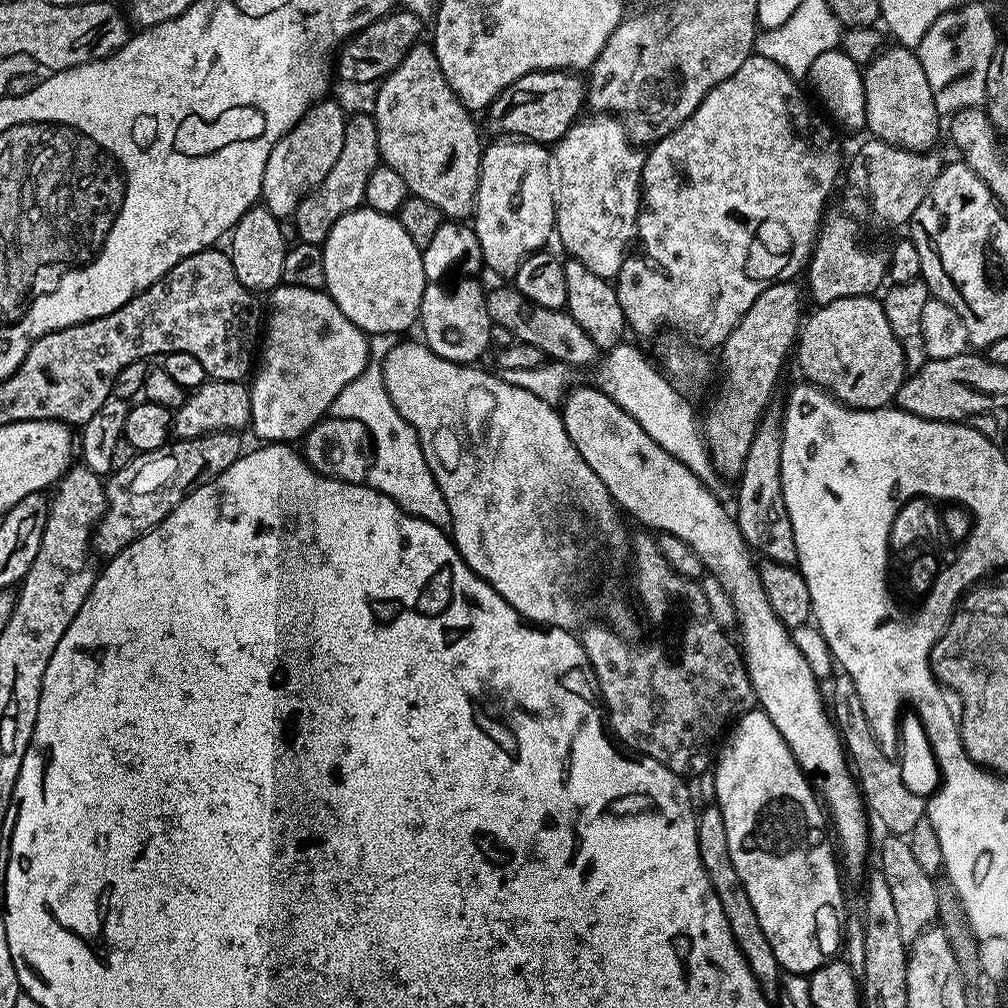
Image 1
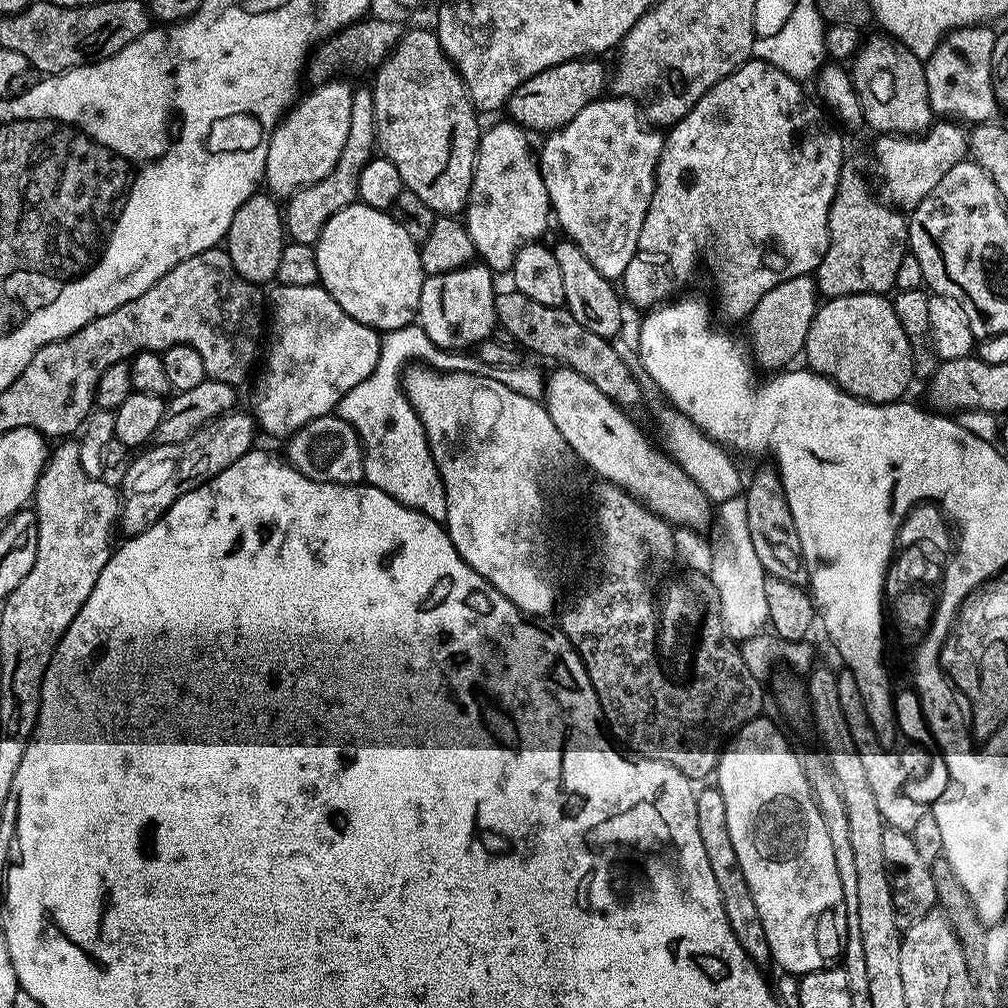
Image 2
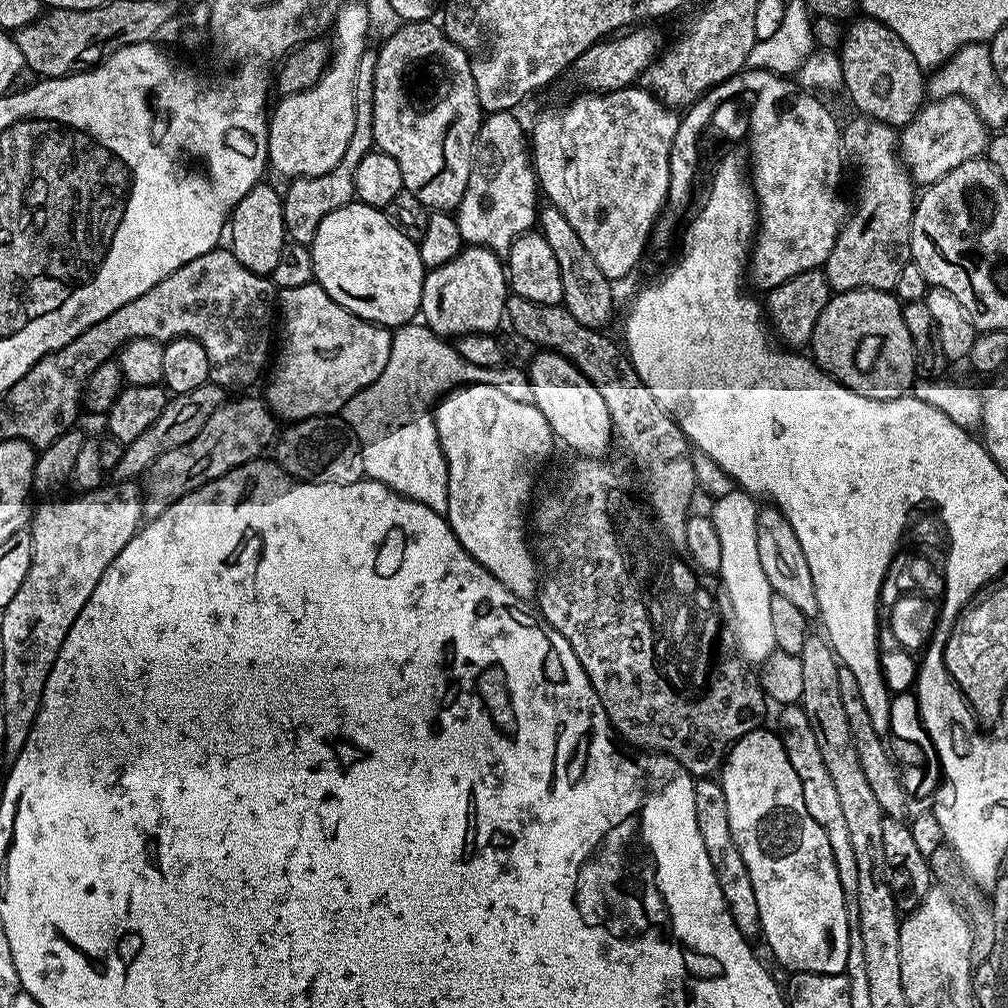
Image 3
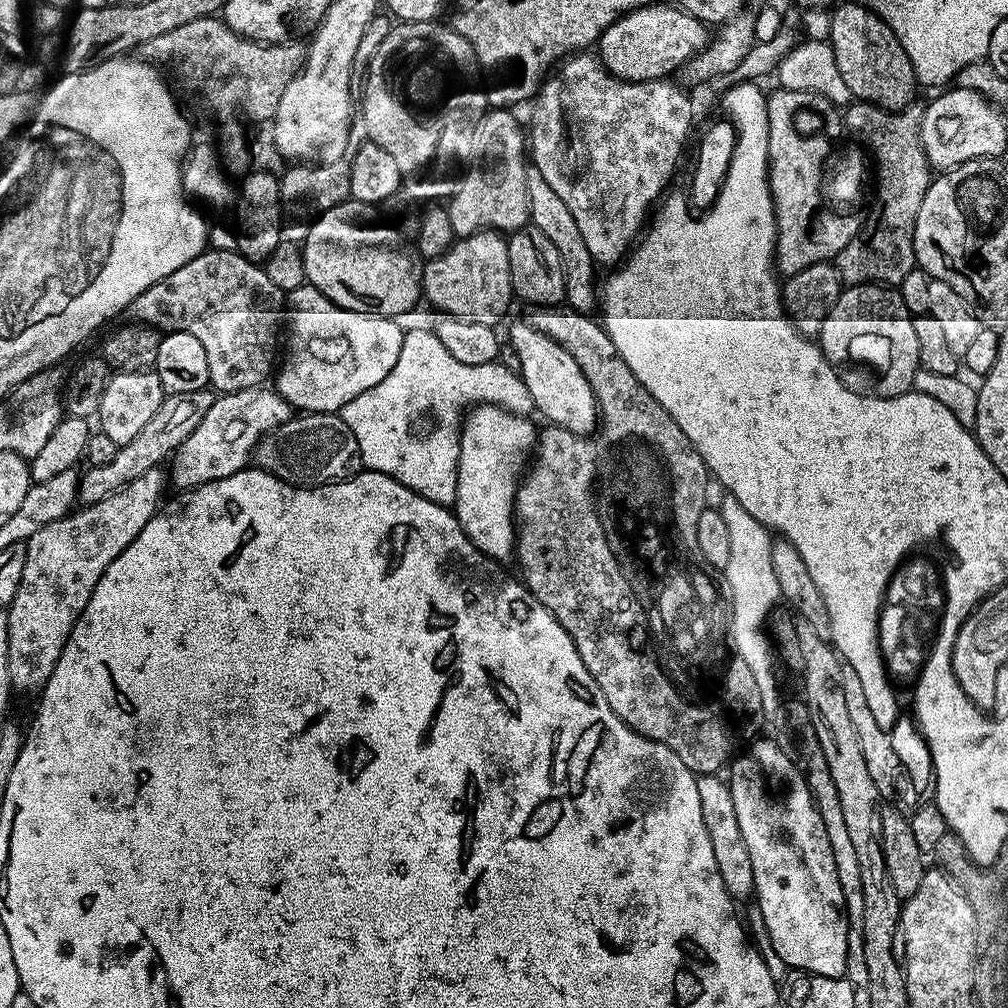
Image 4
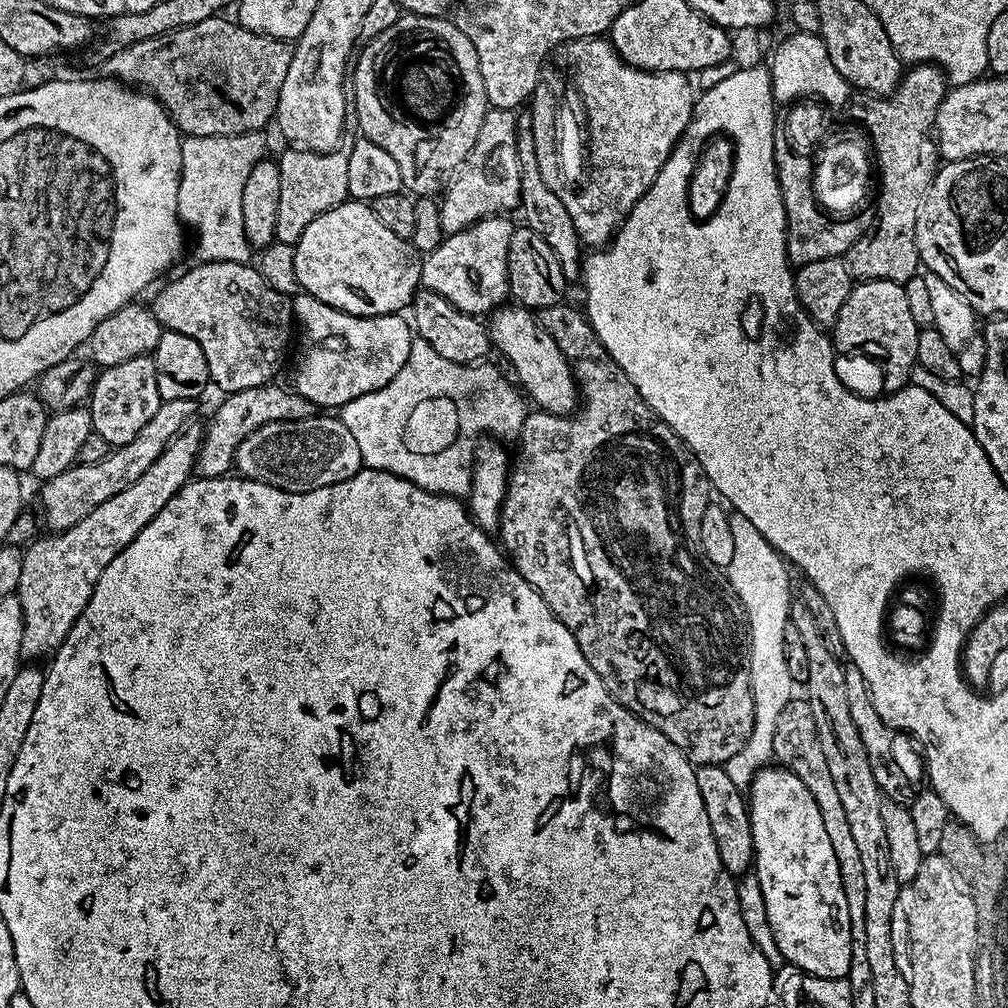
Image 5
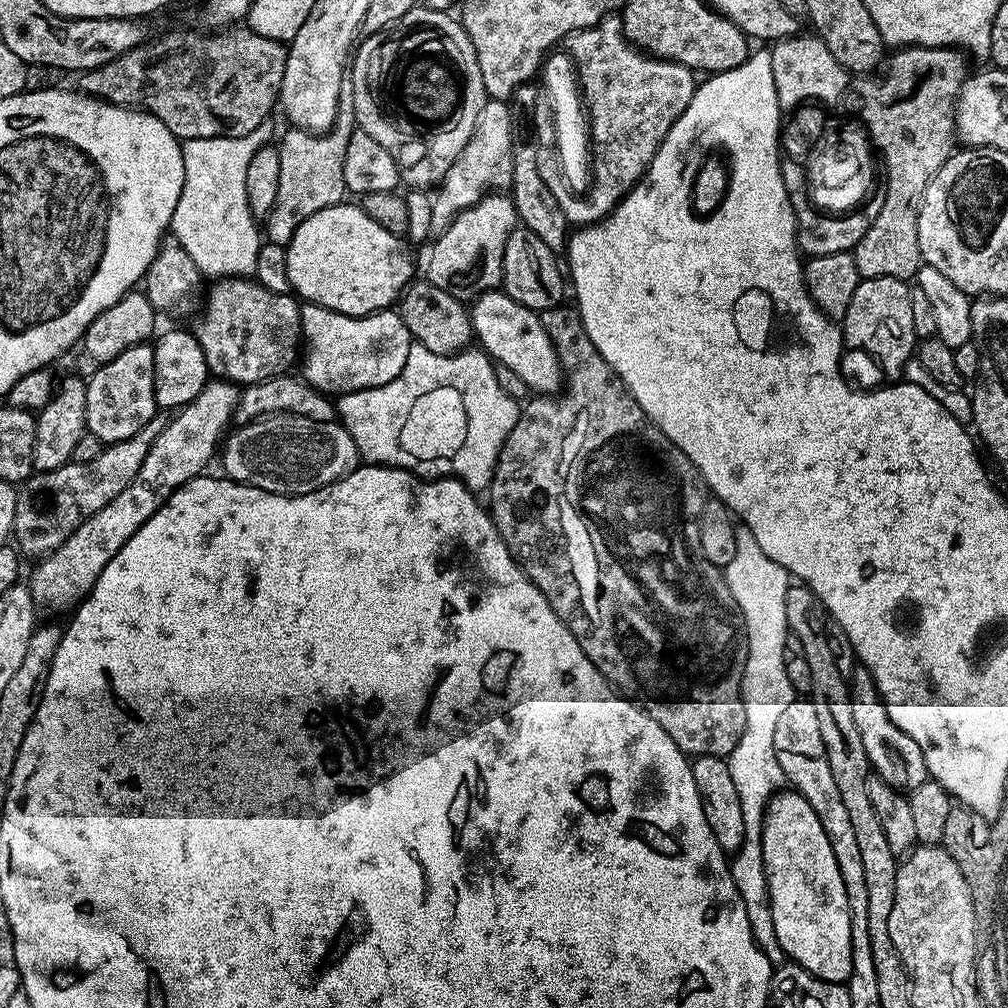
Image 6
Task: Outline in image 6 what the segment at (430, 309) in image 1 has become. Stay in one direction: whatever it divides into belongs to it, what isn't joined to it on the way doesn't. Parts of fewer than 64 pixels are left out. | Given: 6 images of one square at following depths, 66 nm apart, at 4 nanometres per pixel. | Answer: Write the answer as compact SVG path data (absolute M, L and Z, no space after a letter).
M489 194L474 206L458 214L445 232L435 237L436 245L428 256L426 278L434 286L446 290L451 296L468 302L483 292L501 287L502 254L506 238L518 226L516 207L508 194Z

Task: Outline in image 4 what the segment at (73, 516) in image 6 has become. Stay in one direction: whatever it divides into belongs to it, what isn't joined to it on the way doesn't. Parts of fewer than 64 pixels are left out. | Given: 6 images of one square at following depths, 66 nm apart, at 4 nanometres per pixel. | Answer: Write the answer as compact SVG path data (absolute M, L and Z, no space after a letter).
M208 388L194 390L190 394L165 395L162 406L158 406L154 418L146 422L146 427L133 440L119 445L115 457L109 463L89 467L81 475L79 503L93 504L102 498L112 496L125 484L133 484L138 478L142 478L146 470L161 467L182 446L182 442L186 442L186 438L190 438L190 434L198 430L198 422L206 418L213 399L213 393Z

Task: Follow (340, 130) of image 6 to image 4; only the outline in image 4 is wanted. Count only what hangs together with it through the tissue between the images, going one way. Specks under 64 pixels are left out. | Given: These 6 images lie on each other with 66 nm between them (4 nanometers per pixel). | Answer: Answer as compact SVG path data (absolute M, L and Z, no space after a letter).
M363 114L353 115L350 126L350 138L346 142L346 154L338 158L338 162L329 164L293 163L280 176L280 202L287 219L282 224L282 236L286 240L302 242L308 233L309 221L330 210L334 206L343 204L350 196L350 166L354 162L354 154L368 140L366 118Z

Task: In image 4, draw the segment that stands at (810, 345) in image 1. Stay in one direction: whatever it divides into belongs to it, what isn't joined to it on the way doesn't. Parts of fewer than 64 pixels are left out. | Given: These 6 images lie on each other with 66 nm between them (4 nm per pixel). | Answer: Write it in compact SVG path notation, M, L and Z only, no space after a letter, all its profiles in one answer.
M883 284L845 287L830 314L826 314L826 322L822 322L818 343L833 366L869 364L876 371L874 392L877 397L901 396L913 391L912 383L916 373L921 371L912 317L895 287Z

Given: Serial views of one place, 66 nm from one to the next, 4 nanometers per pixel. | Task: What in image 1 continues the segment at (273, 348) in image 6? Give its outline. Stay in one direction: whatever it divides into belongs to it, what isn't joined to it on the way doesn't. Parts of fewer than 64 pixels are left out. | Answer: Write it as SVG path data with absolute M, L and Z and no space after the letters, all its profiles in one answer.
M205 250L188 256L171 268L164 277L156 280L143 293L148 296L148 304L156 308L156 348L167 354L169 352L185 352L198 362L202 362L205 377L213 380L243 381L248 371L254 368L252 351L257 351L258 341L262 336L262 308L254 293L234 274L234 266L227 255L217 250Z

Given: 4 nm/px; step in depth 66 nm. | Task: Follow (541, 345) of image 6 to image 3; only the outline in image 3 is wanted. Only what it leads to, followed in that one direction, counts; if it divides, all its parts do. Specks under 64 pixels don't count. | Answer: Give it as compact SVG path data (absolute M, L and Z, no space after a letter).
M540 350L535 353L532 365L527 365L528 381L534 390L534 404L542 410L542 418L550 422L550 430L557 441L569 444L584 458L600 458L611 444L614 444L614 429L610 410L602 402L602 394L580 370L559 352Z

